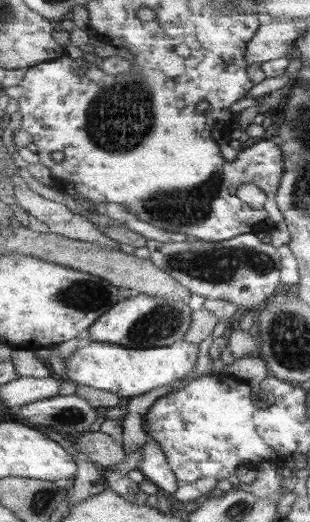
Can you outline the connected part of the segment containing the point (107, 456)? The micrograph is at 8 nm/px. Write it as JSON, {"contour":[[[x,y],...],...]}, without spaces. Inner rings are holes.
{"contour":[[[101,431],[82,433],[76,442],[78,449],[84,451],[89,459],[103,470],[118,468],[127,457],[123,442],[116,441],[111,435]]]}

